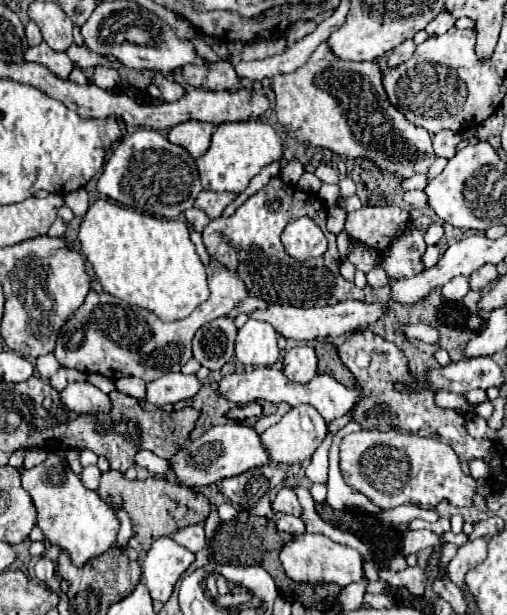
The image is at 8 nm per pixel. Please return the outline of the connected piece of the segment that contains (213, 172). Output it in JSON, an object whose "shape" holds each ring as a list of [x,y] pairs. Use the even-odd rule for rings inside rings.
{"shape":[[[261,120],[231,122],[217,126],[211,138],[211,148],[201,158],[197,158],[197,170],[205,190],[239,194],[265,166],[281,158],[283,158],[283,140],[269,124]]]}

